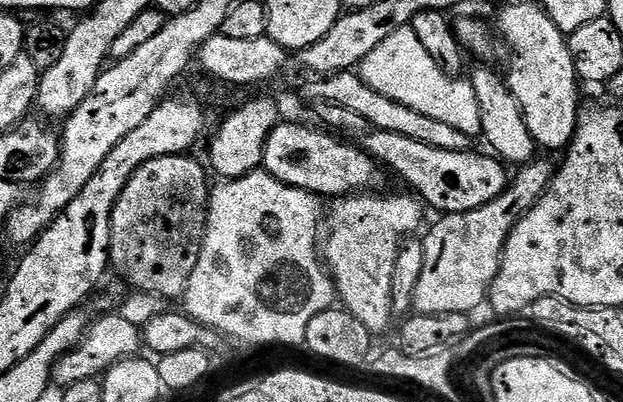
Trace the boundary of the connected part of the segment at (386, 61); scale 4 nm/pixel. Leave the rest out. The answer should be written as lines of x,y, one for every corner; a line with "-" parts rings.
411,27
394,31
390,39
382,39
382,43
366,55
358,72
365,79
388,77
386,92
394,103
414,107
414,111
422,111
422,115
430,115
430,119
438,119
441,123
450,123
450,127
458,127
458,131
467,137
476,139
481,136
482,115
478,111
478,95
474,95
471,80
442,71
442,67
430,59
426,47
418,43
418,35
414,35

